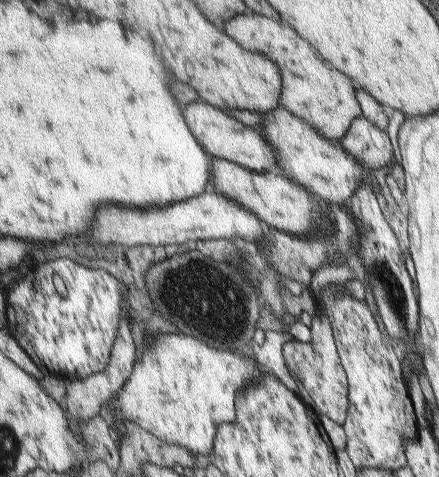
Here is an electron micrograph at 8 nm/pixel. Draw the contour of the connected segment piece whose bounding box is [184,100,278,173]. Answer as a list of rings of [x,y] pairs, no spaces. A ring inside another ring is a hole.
[[[200,100],[194,101],[184,108],[184,115],[193,135],[209,151],[212,158],[220,158],[220,160],[242,165],[254,172],[274,173],[278,171],[274,148],[272,148],[272,144],[268,144],[268,140],[262,140],[260,130],[245,126],[229,113],[226,114],[220,108],[214,108]]]

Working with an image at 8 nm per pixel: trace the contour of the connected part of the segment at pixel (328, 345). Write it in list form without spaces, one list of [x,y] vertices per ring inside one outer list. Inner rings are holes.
[[[318,309],[312,317],[311,339],[305,343],[292,339],[282,346],[286,366],[292,370],[292,376],[300,382],[302,392],[310,400],[310,406],[319,414],[328,416],[332,422],[345,426],[348,414],[348,378],[338,354],[332,326],[328,316]]]

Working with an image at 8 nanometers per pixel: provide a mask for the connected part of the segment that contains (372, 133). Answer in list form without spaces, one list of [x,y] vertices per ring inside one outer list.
[[[363,116],[353,123],[341,144],[370,172],[394,163],[394,148],[388,133],[376,128]]]

